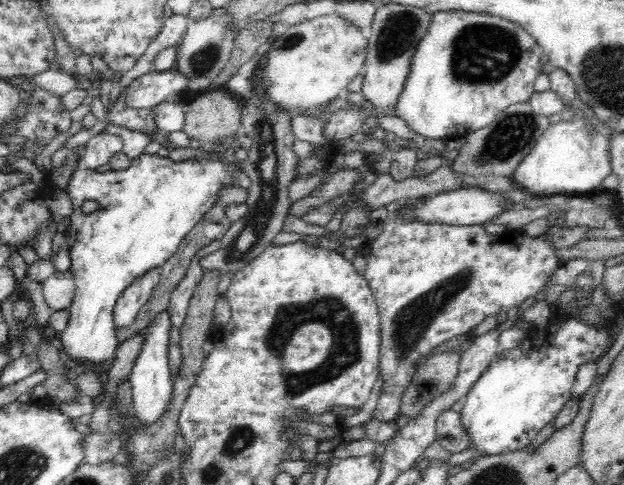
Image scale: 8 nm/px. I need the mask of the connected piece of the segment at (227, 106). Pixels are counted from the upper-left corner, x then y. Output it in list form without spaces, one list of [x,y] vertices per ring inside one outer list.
[[[224,88],[208,91],[192,99],[192,110],[185,114],[183,130],[195,145],[208,148],[216,147],[219,140],[228,140],[231,135],[242,129],[241,112],[243,102],[237,99],[233,92]]]

